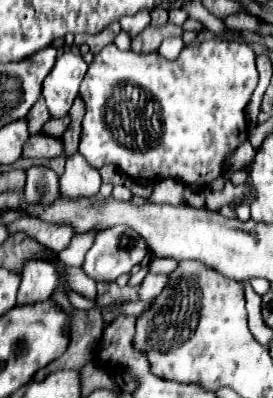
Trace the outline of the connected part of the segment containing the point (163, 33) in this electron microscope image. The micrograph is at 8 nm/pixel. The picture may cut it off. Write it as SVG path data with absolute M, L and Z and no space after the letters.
M162 25L162 27L146 27L142 35L134 37L132 39L132 51L140 51L140 53L148 53L148 51L156 51L160 47L160 43L166 39L166 37L174 37L174 35L182 35L182 27L178 25Z

